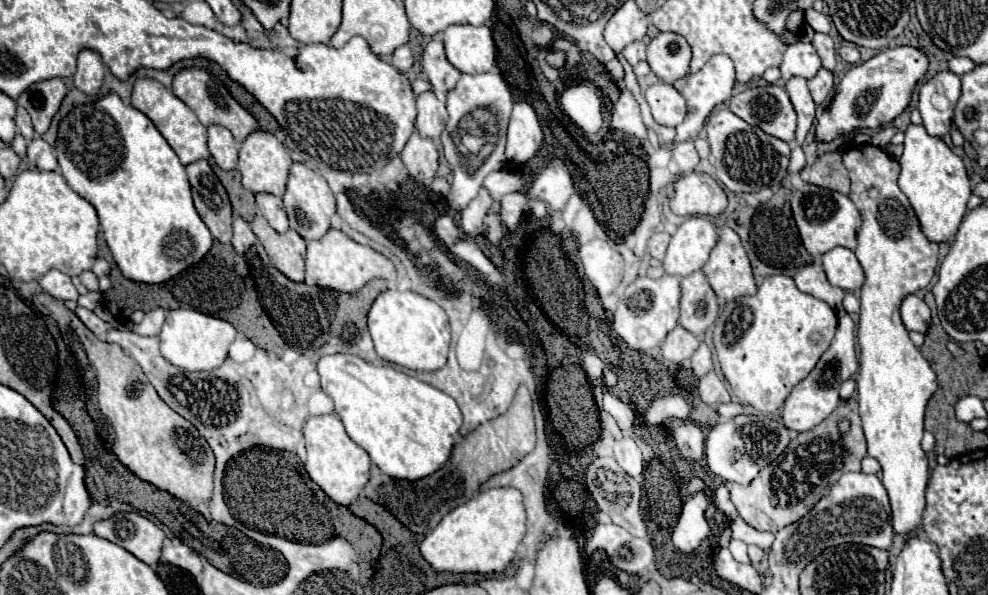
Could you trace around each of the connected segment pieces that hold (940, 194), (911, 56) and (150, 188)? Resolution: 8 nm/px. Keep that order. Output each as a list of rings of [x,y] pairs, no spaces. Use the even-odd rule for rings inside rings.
[[[909,125],[905,131],[905,151],[899,157],[901,175],[899,187],[907,195],[923,235],[931,243],[949,243],[967,211],[967,201],[971,197],[971,185],[963,161],[939,139],[927,135],[919,125]]]
[[[911,45],[885,49],[869,61],[851,67],[841,79],[831,105],[817,121],[817,141],[831,141],[855,129],[879,129],[885,123],[891,123],[909,107],[913,89],[917,81],[925,77],[927,67],[929,57],[925,51]]]
[[[107,93],[91,103],[75,105],[59,123],[55,153],[67,185],[97,209],[99,225],[113,261],[127,279],[163,283],[189,265],[201,261],[211,249],[213,237],[193,207],[183,163],[157,131],[153,121],[133,105],[123,103],[117,93]]]

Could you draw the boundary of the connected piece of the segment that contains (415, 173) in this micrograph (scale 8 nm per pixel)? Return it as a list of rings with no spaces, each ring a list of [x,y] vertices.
[[[415,131],[405,145],[401,159],[409,175],[415,181],[421,181],[425,189],[431,189],[431,183],[437,177],[437,169],[439,169],[439,153],[435,143],[431,139],[419,137],[419,133]]]

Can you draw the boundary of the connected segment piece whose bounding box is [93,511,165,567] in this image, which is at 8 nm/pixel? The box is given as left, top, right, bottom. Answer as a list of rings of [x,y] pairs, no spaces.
[[[115,513],[109,519],[97,521],[93,525],[95,535],[127,549],[143,563],[157,567],[161,559],[161,545],[165,539],[165,533],[159,525],[155,525],[151,519],[143,517],[141,513]]]

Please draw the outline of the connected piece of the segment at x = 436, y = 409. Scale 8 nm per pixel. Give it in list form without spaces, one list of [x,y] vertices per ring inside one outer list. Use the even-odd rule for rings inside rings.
[[[345,353],[325,355],[317,363],[317,371],[321,377],[321,389],[325,395],[331,397],[335,405],[335,413],[343,421],[347,435],[359,447],[363,447],[369,453],[371,461],[389,477],[399,477],[399,479],[409,479],[409,481],[427,477],[435,473],[435,469],[439,469],[443,461],[447,461],[447,457],[451,455],[451,449],[455,443],[453,437],[457,435],[463,417],[455,399],[449,397],[447,393],[403,371],[397,371],[389,365],[375,367],[367,363],[365,359],[361,359],[359,355],[345,355]]]

